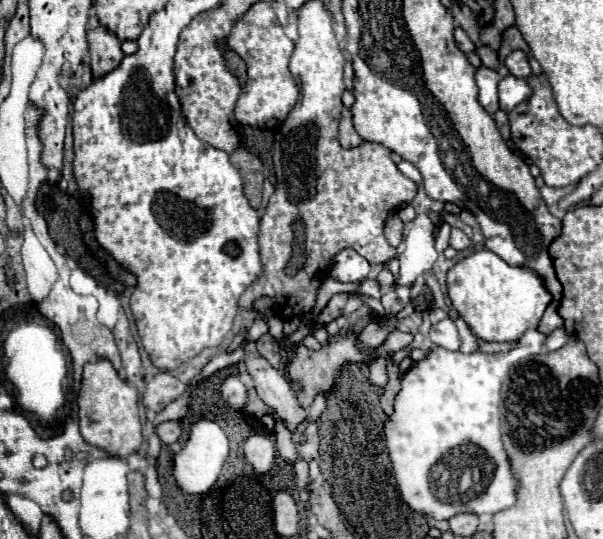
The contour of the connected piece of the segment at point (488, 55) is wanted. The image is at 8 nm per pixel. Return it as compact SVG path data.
M476 46L476 54L480 56L484 66L498 70L498 56L496 56L496 52L490 46Z

